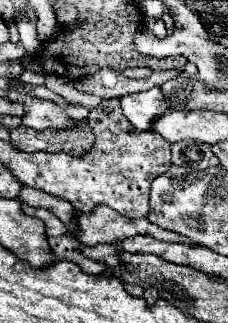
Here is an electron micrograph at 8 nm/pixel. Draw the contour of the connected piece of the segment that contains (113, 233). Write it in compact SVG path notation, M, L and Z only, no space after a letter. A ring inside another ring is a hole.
M97 206L97 210L93 214L79 214L79 240L87 246L119 244L125 238L131 238L137 234L153 236L153 238L165 240L165 242L179 242L179 244L197 246L189 238L175 234L175 232L169 232L169 230L163 230L161 226L149 222L147 218L131 220L127 216L117 214L115 210L111 210L107 206Z

